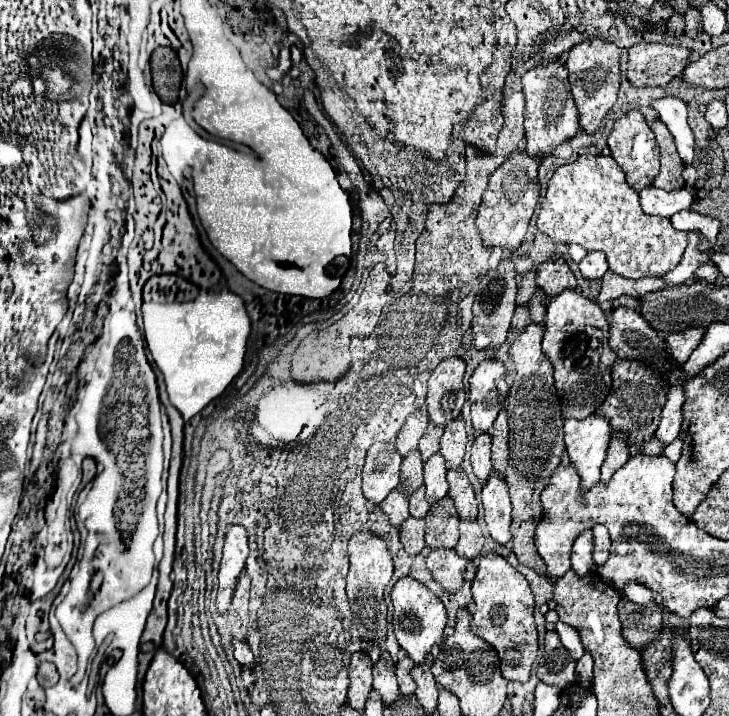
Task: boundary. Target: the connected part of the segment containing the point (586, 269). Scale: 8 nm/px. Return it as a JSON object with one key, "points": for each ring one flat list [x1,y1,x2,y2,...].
{"points":[[590,252,580,262,580,272,586,280,600,280,600,276,606,270,608,270,608,262,606,262,606,256,602,252]]}

